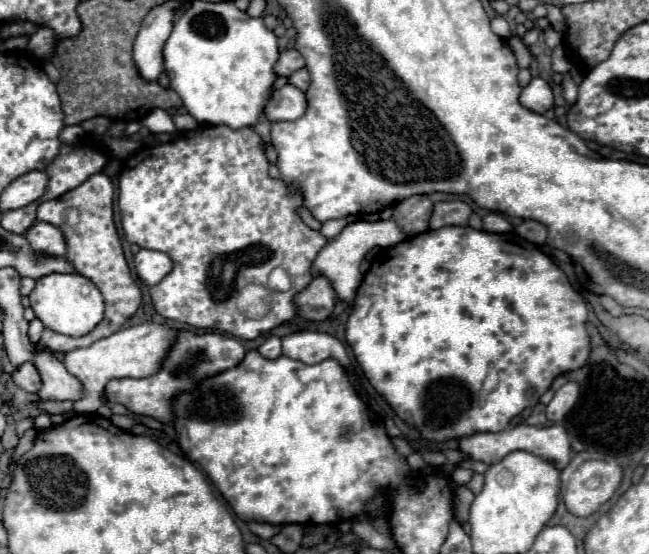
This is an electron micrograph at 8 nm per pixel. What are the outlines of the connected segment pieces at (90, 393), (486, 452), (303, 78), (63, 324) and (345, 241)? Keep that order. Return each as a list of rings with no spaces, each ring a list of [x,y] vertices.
[[[146,323],[146,325],[124,327],[114,335],[92,343],[90,347],[68,351],[62,363],[68,369],[68,373],[74,375],[84,387],[84,397],[80,399],[80,413],[98,411],[100,395],[104,393],[104,387],[110,379],[152,375],[152,371],[160,367],[160,359],[164,359],[164,351],[168,351],[168,343],[172,343],[172,339],[174,339],[172,329],[158,323]]]
[[[518,425],[514,429],[506,429],[506,431],[500,431],[500,433],[476,433],[476,435],[470,435],[468,439],[462,439],[460,449],[464,453],[468,453],[472,459],[478,459],[478,461],[484,461],[484,463],[496,463],[512,451],[532,451],[536,455],[544,455],[546,459],[556,463],[556,467],[560,467],[560,469],[564,469],[574,457],[570,435],[568,435],[566,427],[562,427],[562,425],[550,425],[550,427]]]
[[[300,69],[300,71],[292,73],[292,75],[290,75],[290,83],[292,83],[294,87],[306,91],[306,89],[310,87],[310,75],[308,75],[308,71],[306,71],[306,69]]]
[[[50,273],[36,279],[36,287],[28,295],[30,307],[34,309],[36,317],[52,331],[80,337],[92,331],[104,315],[104,299],[98,287],[80,273]]]
[[[392,219],[388,221],[356,221],[352,225],[348,225],[338,237],[334,237],[328,247],[324,247],[324,251],[320,251],[320,255],[316,257],[316,263],[312,267],[312,271],[316,275],[324,275],[330,279],[336,295],[346,301],[352,303],[356,289],[358,289],[358,267],[362,263],[362,259],[366,257],[366,253],[374,247],[394,247],[396,243],[400,243],[404,239],[404,235],[400,235],[400,229],[396,227],[396,223]]]

